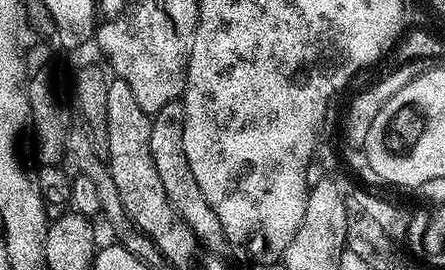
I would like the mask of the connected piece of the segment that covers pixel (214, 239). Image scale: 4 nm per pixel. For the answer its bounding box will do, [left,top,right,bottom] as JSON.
[150,100,226,252]

